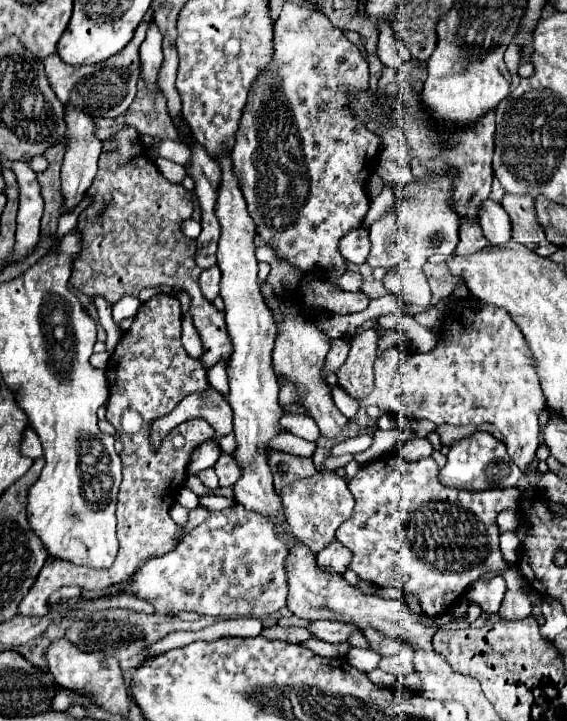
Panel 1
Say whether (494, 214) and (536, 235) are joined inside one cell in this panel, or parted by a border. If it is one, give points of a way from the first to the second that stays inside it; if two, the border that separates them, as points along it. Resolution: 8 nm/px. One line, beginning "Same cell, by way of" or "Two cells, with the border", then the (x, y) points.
Two cells, with the border (500, 202), (500, 205), (503, 206), (503, 208), (507, 211), (507, 214), (509, 214), (509, 218), (511, 219), (512, 241)

